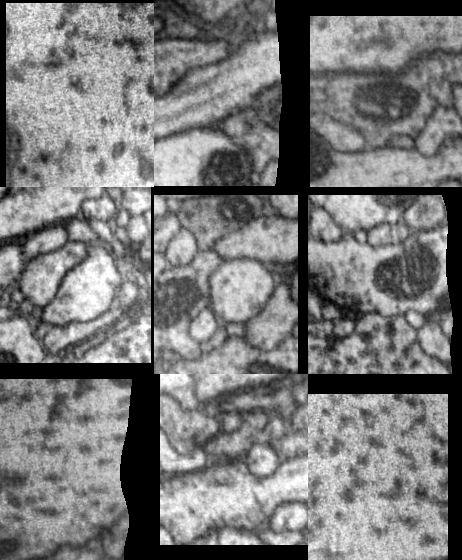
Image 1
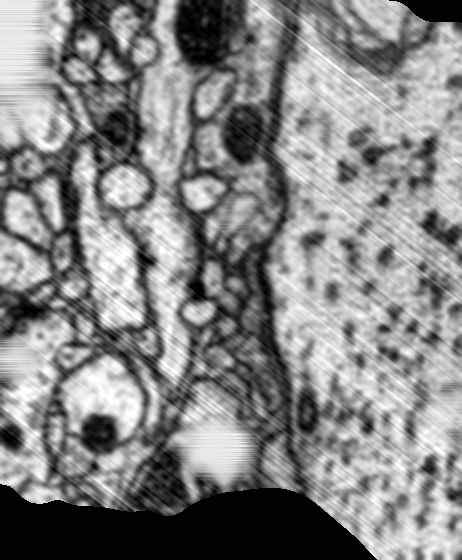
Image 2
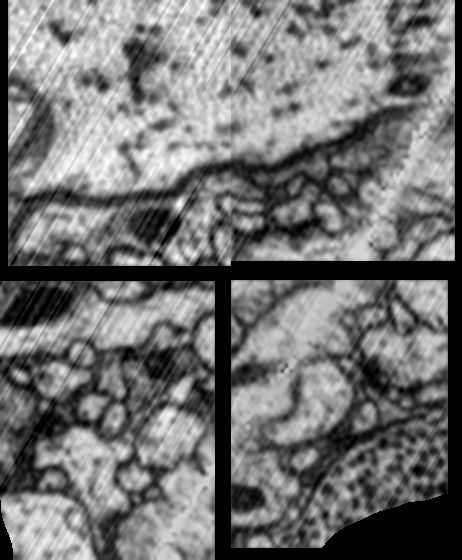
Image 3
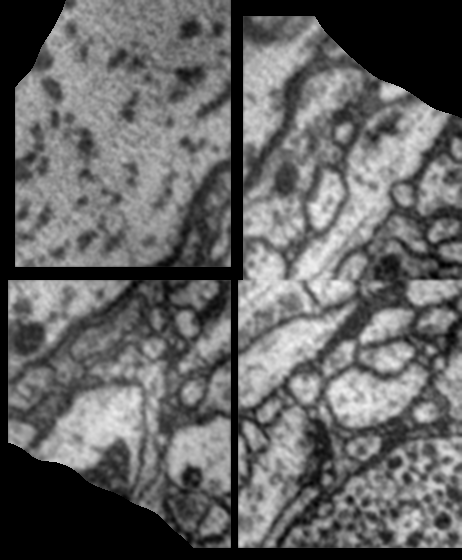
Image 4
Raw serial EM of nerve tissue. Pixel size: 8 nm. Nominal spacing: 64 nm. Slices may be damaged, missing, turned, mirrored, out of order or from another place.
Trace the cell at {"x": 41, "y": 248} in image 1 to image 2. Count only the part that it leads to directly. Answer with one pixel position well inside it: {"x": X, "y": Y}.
{"x": 47, "y": 192}

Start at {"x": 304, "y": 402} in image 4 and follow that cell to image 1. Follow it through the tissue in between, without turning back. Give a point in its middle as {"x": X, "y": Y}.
{"x": 104, "y": 208}

